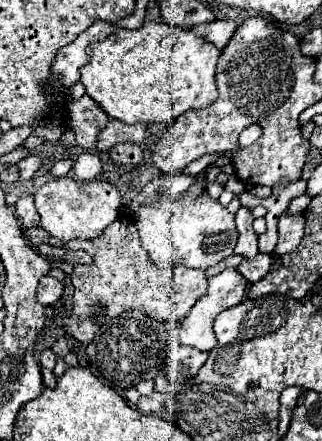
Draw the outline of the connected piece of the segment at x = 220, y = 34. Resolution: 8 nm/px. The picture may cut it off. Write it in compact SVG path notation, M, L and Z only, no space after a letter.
M210 21L210 23L192 27L192 31L208 39L210 43L214 43L218 49L224 49L236 31L236 23L234 21Z

